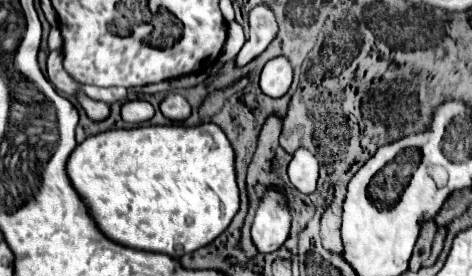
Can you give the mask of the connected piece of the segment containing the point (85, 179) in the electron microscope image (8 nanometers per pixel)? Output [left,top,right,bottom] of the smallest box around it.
[68,122,240,260]

